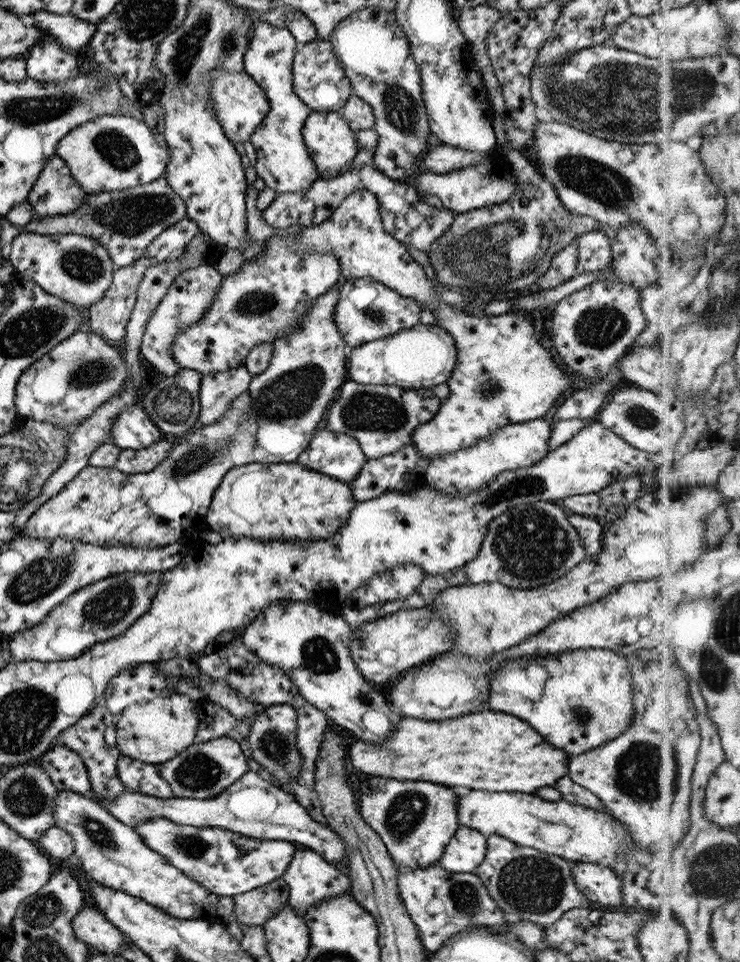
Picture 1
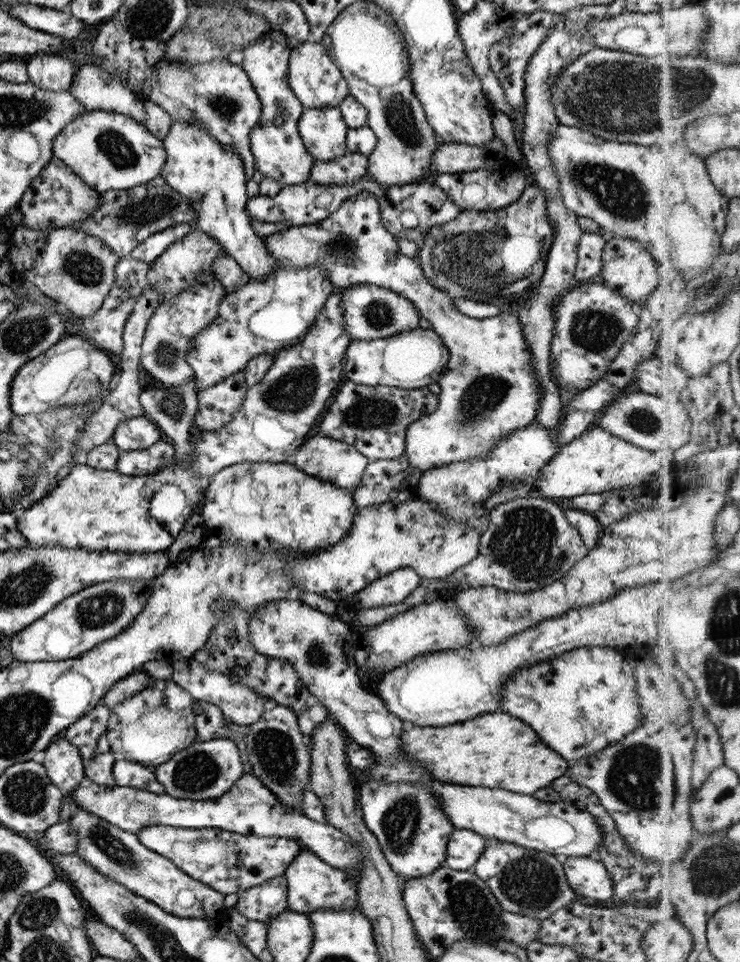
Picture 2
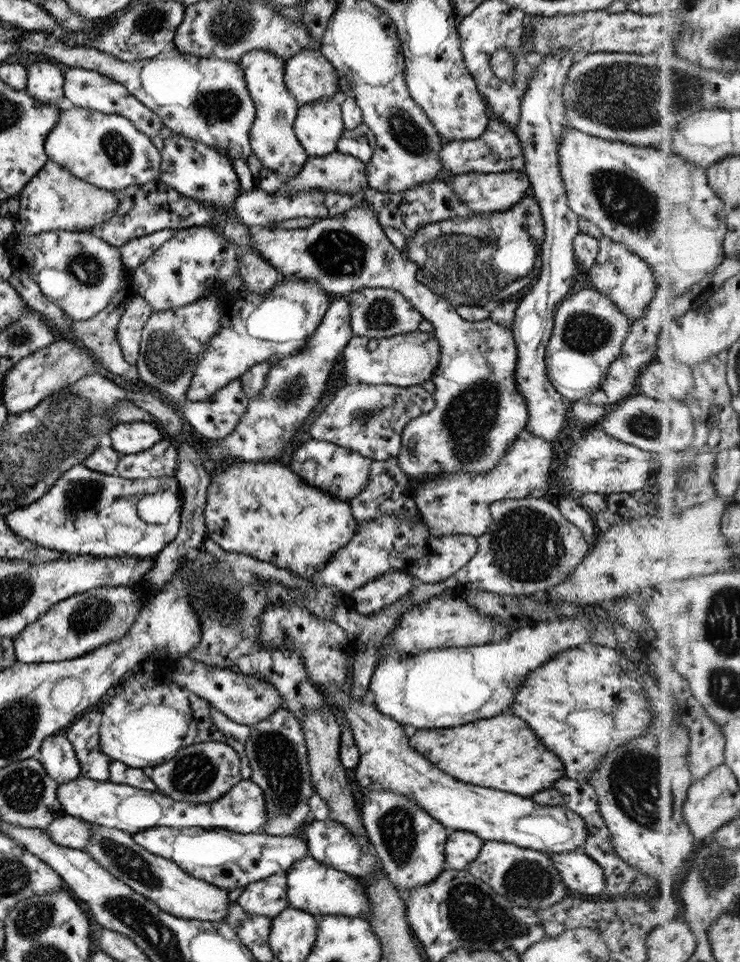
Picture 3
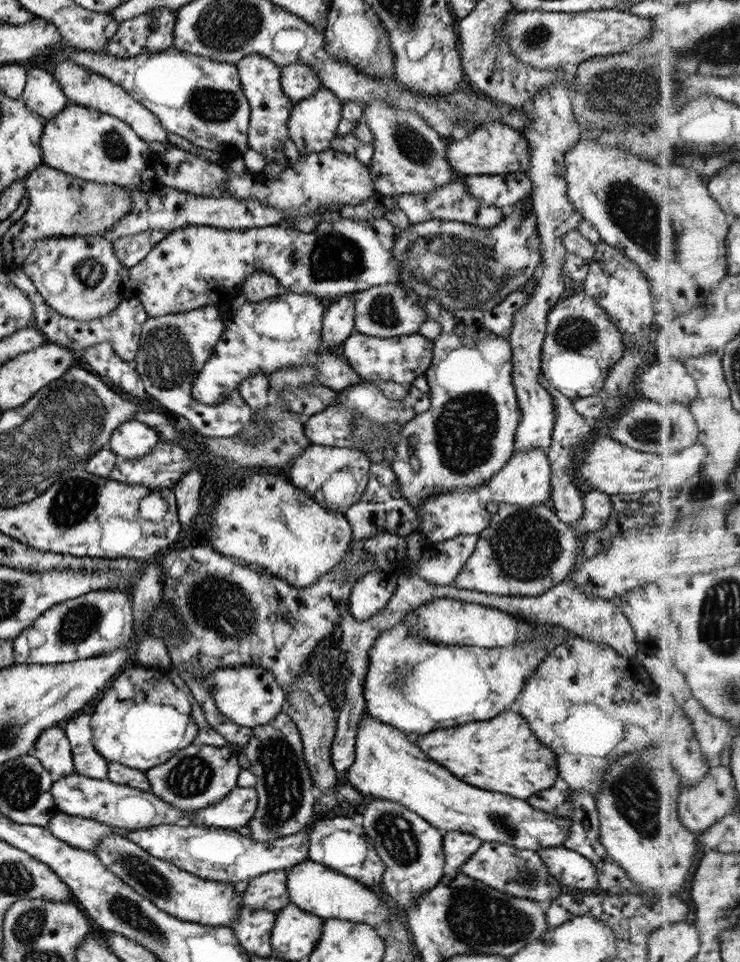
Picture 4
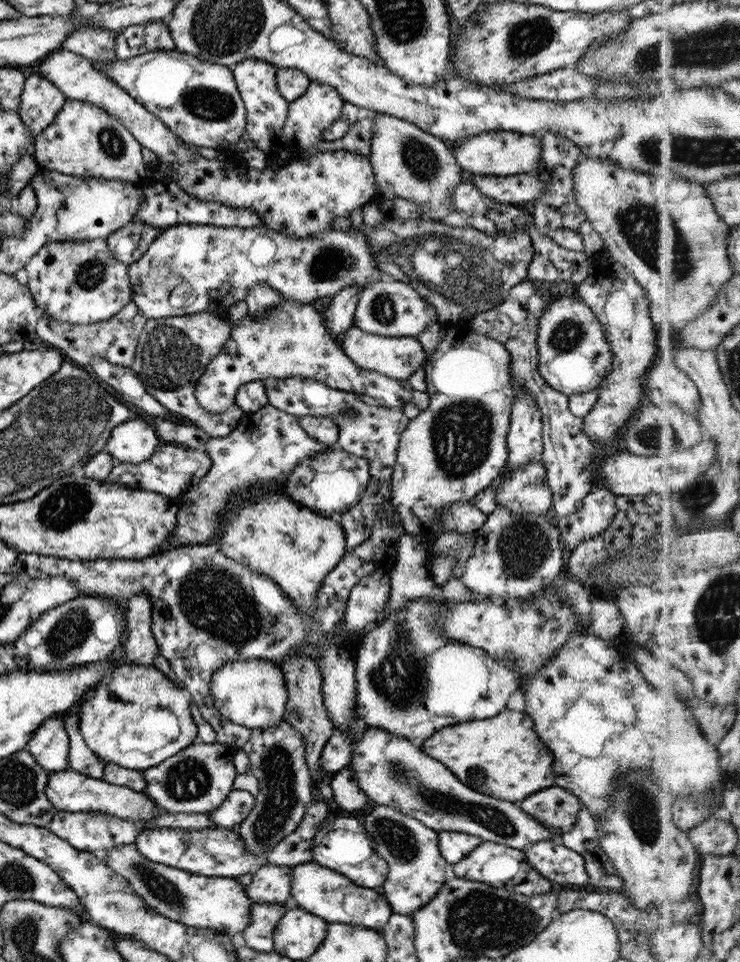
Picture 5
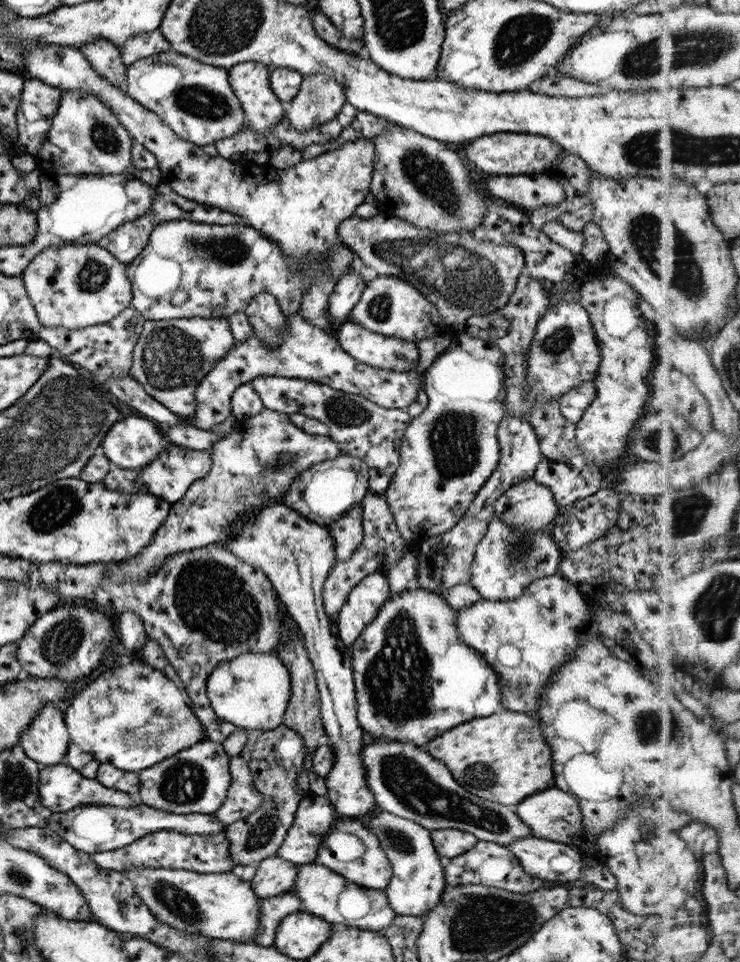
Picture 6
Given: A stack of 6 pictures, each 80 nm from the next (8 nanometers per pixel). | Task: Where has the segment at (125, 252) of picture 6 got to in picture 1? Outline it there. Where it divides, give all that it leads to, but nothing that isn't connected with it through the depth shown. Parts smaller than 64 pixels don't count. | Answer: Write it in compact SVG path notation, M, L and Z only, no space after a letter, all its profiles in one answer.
M184 217L150 240L144 254L152 263L166 260L183 250L197 232L197 225Z

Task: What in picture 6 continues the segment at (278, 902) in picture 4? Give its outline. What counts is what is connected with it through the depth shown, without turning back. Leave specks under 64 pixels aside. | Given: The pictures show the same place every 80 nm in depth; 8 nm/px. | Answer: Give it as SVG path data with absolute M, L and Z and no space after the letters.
M274 855L258 862L250 887L259 899L268 899L293 888L298 865Z

